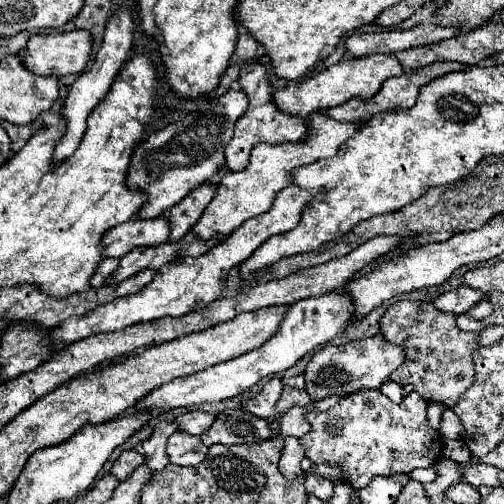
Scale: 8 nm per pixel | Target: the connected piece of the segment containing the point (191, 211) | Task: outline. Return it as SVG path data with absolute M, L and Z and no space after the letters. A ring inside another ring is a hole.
M203 184L201 188L195 188L193 192L189 192L189 196L185 196L185 200L181 200L179 204L175 204L171 208L171 212L167 212L165 216L169 216L169 220L173 220L173 236L169 240L181 240L183 234L193 228L193 224L201 218L205 206L213 200L217 192L217 184Z

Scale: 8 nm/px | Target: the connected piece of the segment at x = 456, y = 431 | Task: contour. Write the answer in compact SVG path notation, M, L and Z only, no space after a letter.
M445 408L443 416L441 416L441 428L439 428L443 438L451 438L451 440L459 440L463 438L463 424L457 418L457 414L451 408Z

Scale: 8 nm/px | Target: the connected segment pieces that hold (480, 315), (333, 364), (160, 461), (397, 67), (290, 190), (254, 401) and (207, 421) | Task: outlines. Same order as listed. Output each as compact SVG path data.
M487 298L481 304L477 304L477 308L471 308L471 312L469 312L469 316L473 320L487 320L491 314L493 314L493 304Z
M383 334L359 342L347 342L343 346L325 346L321 348L305 370L307 392L313 400L323 400L327 396L349 396L359 390L379 390L389 376L405 362L405 348L385 340Z
M159 422L153 430L153 434L139 442L135 446L135 450L145 458L145 466L149 466L151 470L163 470L169 464L169 458L166 454L167 438L177 432L177 426L171 422Z
M373 54L373 56L363 56L363 58L349 58L341 60L335 66L329 66L321 72L317 72L311 78L305 78L299 86L287 86L283 90L275 90L275 104L281 106L281 110L289 114L299 114L307 116L313 110L327 110L333 106L339 106L355 96L361 98L371 98L375 92L381 88L381 84L389 76L401 76L405 74L405 68L401 62L395 60L393 54Z
M289 184L287 188L283 188L271 210L267 214L261 214L257 218L251 218L247 222L243 222L235 232L231 232L221 244L213 246L211 250L207 250L205 254L197 256L197 258L179 258L173 262L167 262L165 266L161 266L155 274L155 278L145 284L145 288L137 294L131 296L123 296L117 298L109 304L101 304L95 310L87 312L85 316L73 316L69 320L65 320L65 324L57 326L51 332L51 340L53 342L77 342L83 340L87 336L93 334L101 334L101 332L117 332L121 328L139 324L139 322L151 322L151 320L159 320L159 318L177 318L177 316L185 316L193 310L205 308L207 304L211 304L213 300L221 298L225 294L225 280L227 280L227 272L239 264L245 262L267 238L275 236L275 234L283 234L293 230L303 214L303 208L313 200L313 196L317 196L315 190L305 190L299 188L295 184Z
M271 378L263 390L251 398L245 408L253 414L253 416L259 416L259 418L273 418L277 412L275 412L275 404L281 396L281 390L283 390L283 382L279 378Z
M187 412L179 418L175 418L173 422L179 426L181 432L187 432L187 434L193 434L193 436L201 436L211 424L213 424L215 416L209 414L209 412Z

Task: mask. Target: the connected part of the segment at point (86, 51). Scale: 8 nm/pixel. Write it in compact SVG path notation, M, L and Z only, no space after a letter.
M71 30L71 32L61 32L61 34L35 34L27 42L23 60L31 72L59 78L59 76L83 72L91 58L91 48L93 48L93 36L87 30Z

